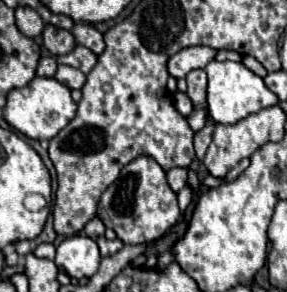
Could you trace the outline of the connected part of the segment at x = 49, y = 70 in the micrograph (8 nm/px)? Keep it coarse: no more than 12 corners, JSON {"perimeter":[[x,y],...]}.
{"perimeter":[[44,56],[38,62],[38,76],[54,76],[58,68],[54,56]]}

